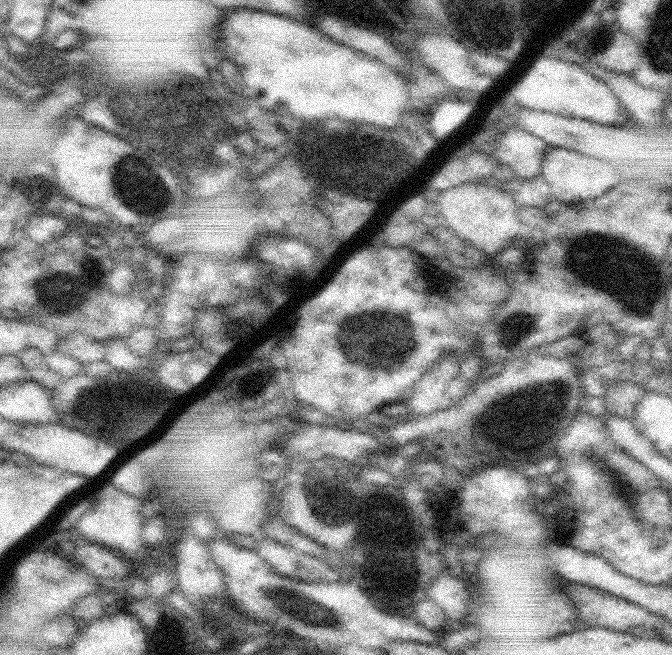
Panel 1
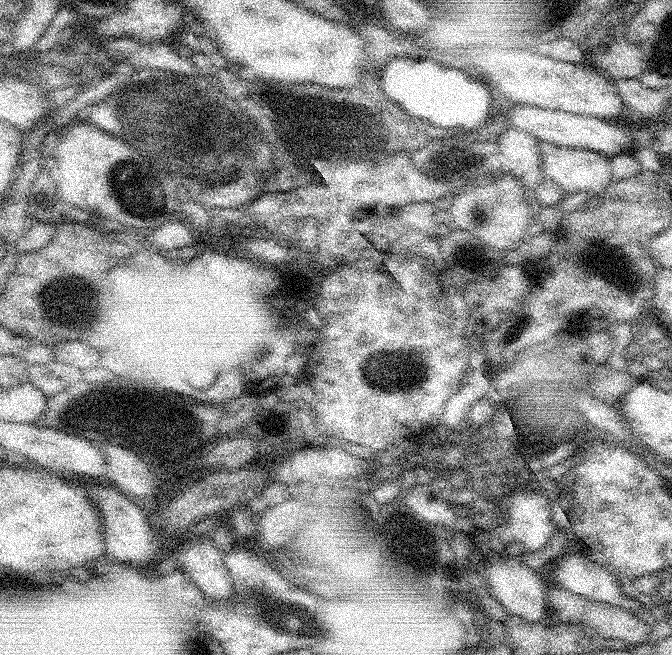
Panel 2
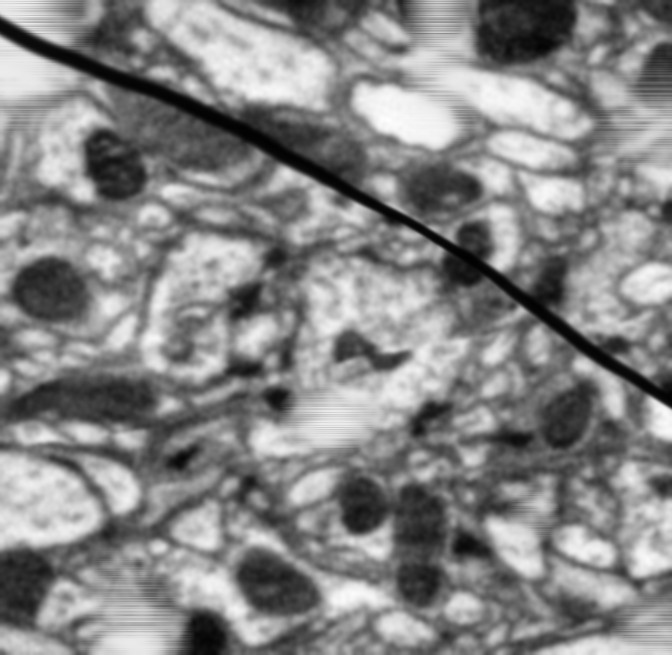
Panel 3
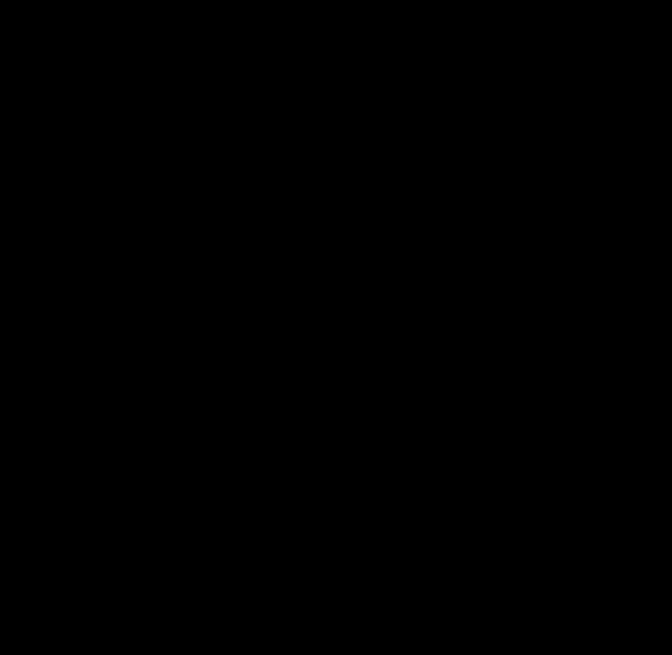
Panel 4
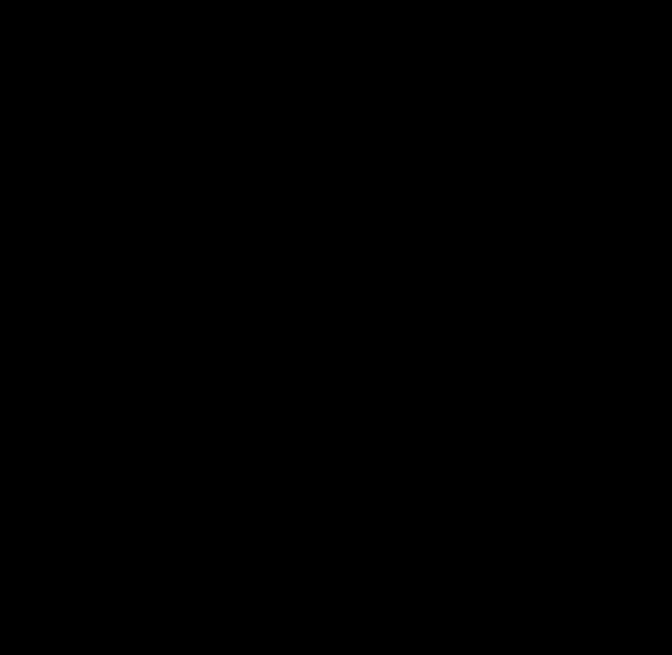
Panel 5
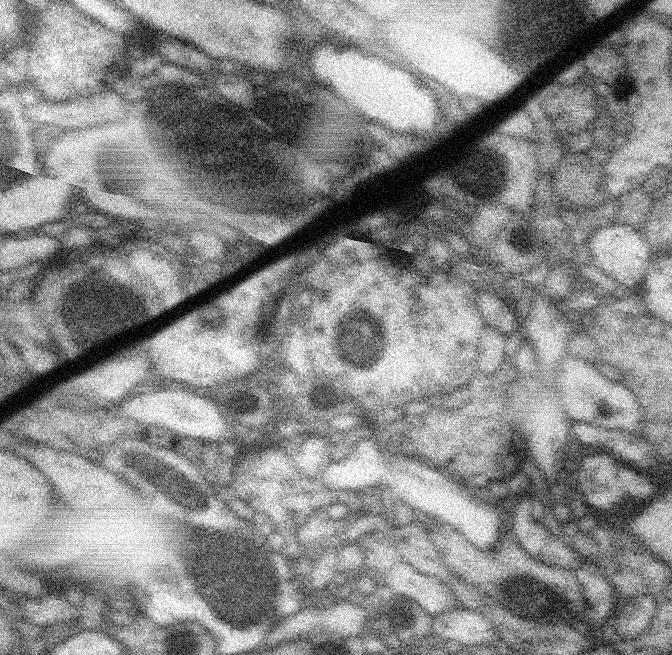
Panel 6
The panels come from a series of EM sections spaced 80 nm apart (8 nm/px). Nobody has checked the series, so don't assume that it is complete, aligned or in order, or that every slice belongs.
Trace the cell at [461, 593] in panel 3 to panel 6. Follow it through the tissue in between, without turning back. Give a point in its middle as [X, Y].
[468, 627]

